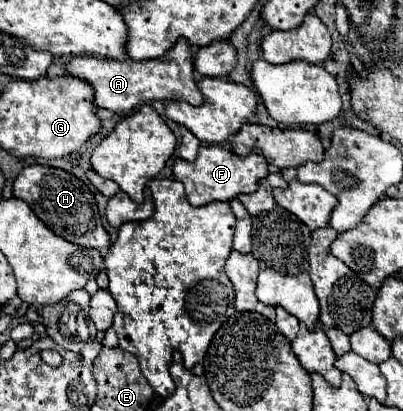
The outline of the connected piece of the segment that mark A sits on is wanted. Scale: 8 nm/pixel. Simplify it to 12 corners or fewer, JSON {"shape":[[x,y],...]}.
{"shape":[[186,39],[158,59],[72,57],[66,75],[88,81],[94,105],[202,105]]}

